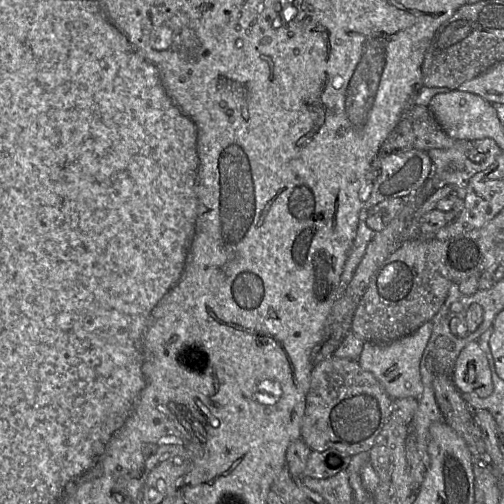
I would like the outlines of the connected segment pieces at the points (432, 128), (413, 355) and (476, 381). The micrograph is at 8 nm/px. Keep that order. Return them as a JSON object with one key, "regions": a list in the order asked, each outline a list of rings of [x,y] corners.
{"regions":[[[[414,105],[396,126],[413,149],[429,151],[430,149],[456,148],[463,152],[471,161],[480,163],[485,154],[479,153],[471,140],[450,138],[437,122],[427,106]]],[[[432,321],[425,322],[415,332],[387,344],[364,342],[359,364],[372,373],[393,399],[413,397],[420,399],[423,384],[420,376],[420,361],[433,331]]],[[[477,341],[468,343],[460,352],[453,372],[453,382],[460,393],[489,397],[493,382],[488,359]]]]}

